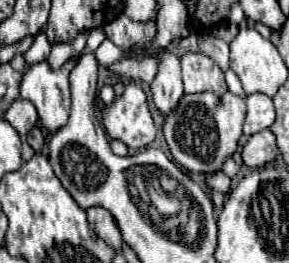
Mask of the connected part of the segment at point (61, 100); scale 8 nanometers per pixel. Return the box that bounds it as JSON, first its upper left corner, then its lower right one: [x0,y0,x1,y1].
[21,61,75,133]

